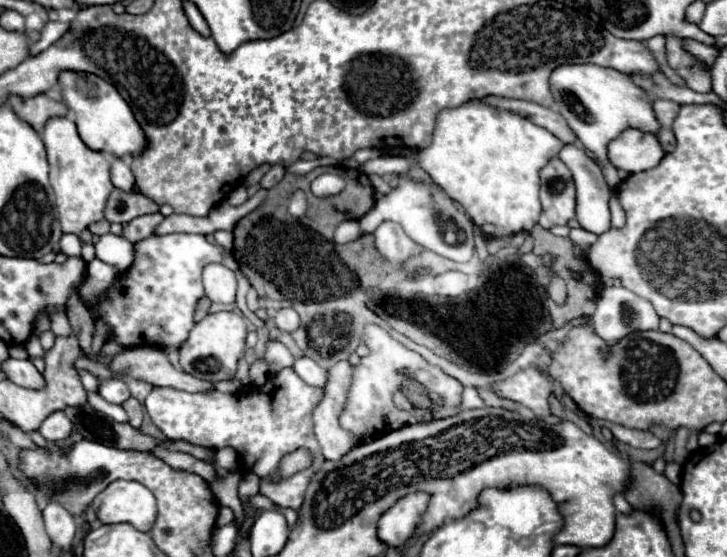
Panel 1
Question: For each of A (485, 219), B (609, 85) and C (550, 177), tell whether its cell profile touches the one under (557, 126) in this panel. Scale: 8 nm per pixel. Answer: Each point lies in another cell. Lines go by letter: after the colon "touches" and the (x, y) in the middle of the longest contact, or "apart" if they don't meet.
A: touches (526, 118)
B: touches (565, 120)
C: apart

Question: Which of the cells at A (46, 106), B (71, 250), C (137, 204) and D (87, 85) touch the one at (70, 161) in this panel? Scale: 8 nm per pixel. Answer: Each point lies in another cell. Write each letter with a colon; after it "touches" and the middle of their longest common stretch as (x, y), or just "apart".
A: touches (51, 118)
B: touches (72, 232)
C: touches (105, 202)
D: touches (84, 141)

